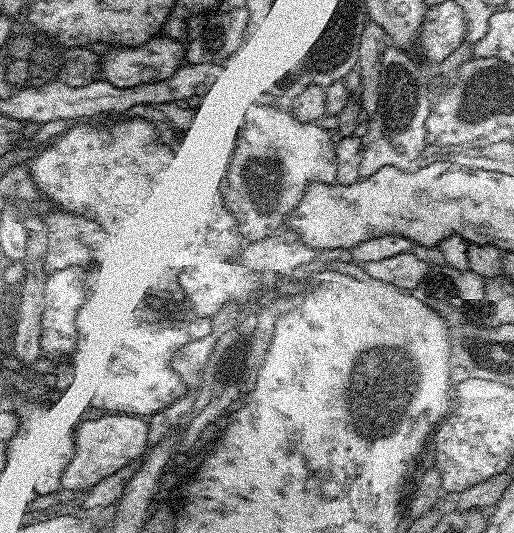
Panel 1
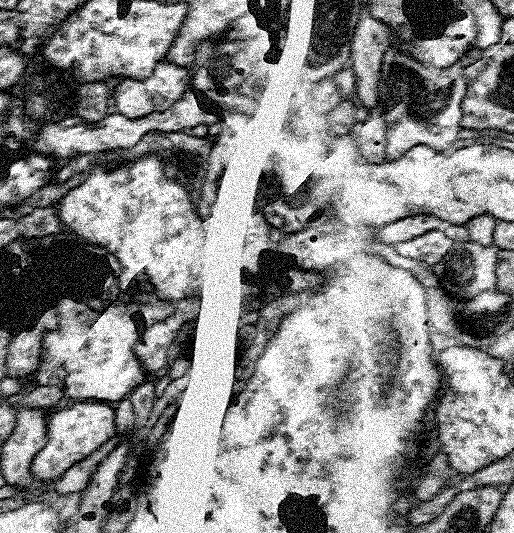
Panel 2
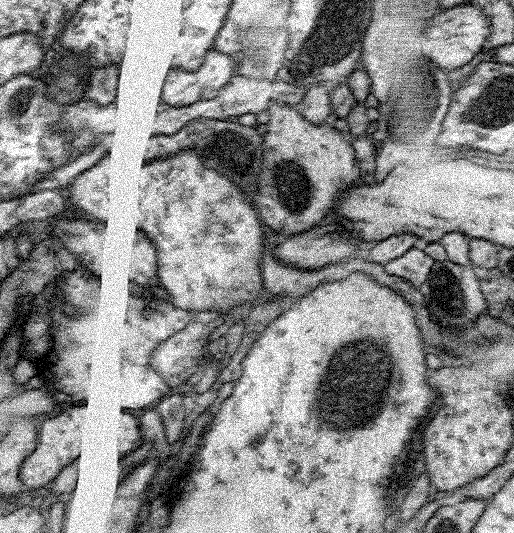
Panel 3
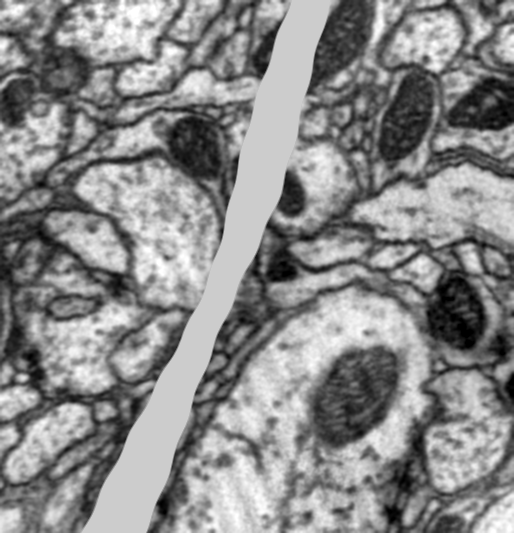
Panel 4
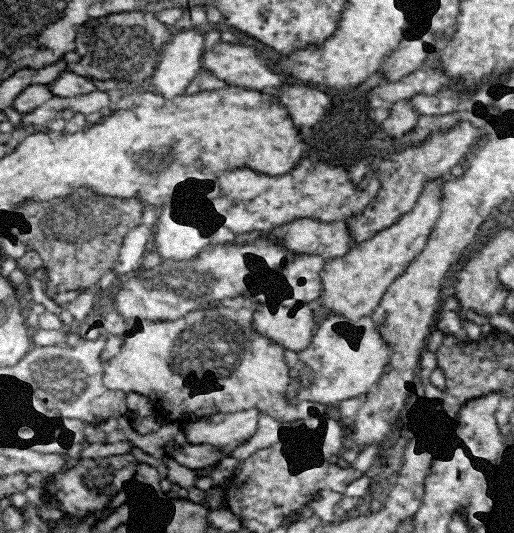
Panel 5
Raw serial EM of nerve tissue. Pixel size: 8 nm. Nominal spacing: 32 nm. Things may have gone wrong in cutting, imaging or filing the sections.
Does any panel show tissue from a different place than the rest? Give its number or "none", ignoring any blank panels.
5

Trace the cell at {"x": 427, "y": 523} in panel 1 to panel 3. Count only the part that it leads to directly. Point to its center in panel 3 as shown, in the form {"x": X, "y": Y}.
{"x": 409, "y": 530}

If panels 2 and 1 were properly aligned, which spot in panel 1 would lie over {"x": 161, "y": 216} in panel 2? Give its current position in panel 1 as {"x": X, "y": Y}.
{"x": 146, "y": 184}

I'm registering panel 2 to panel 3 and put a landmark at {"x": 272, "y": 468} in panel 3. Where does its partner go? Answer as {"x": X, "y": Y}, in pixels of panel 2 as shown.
{"x": 279, "y": 465}

